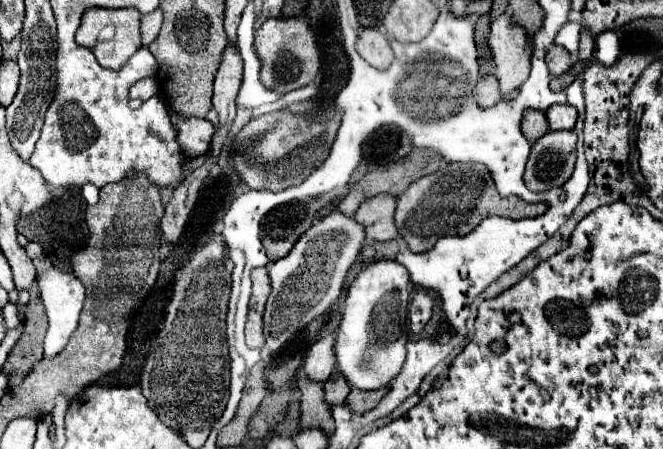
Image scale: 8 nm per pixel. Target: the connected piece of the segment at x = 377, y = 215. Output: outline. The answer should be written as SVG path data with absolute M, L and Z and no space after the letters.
M380 193L366 199L354 217L366 225L368 239L390 241L398 237L394 211L396 211L396 197L390 193Z

